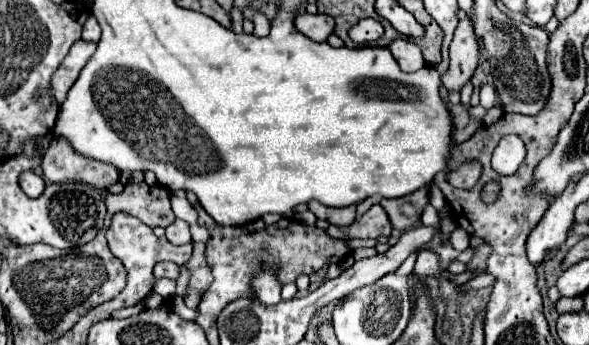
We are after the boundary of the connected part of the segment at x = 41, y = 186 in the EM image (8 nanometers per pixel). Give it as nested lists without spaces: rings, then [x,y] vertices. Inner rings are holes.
[[[23,172],[21,178],[19,178],[19,184],[21,184],[21,190],[29,196],[29,198],[39,198],[45,190],[45,180],[35,174],[35,172]]]

